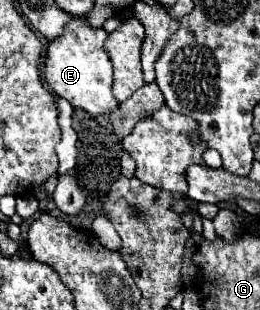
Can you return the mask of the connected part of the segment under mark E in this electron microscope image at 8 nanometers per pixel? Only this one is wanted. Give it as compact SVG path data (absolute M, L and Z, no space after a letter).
M73 17L63 33L49 41L47 45L47 57L45 57L45 67L43 67L43 77L47 85L63 99L67 99L73 107L79 107L91 115L109 115L115 107L117 101L111 93L111 83L113 83L113 67L103 51L103 43L107 39L107 33L99 27L91 27L85 23L81 17Z

